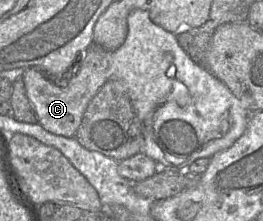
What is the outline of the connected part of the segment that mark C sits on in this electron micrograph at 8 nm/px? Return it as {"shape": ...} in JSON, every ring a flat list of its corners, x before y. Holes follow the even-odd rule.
{"shape":[[91,45,74,62,73,76,68,84,57,84,55,77,49,77,43,72,27,68,24,70,22,80,25,84,26,95,32,104,38,123,48,132,64,137,75,137,81,123,83,114,99,89,110,79,109,54,98,45],[78,64,74,71,74,66]]}

